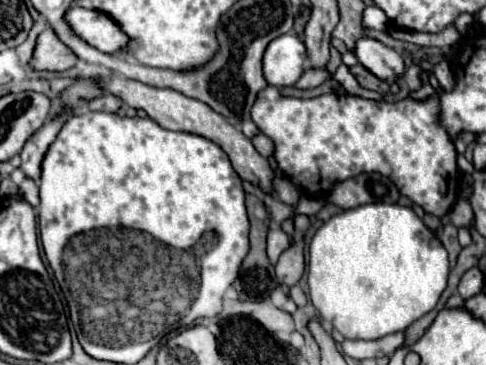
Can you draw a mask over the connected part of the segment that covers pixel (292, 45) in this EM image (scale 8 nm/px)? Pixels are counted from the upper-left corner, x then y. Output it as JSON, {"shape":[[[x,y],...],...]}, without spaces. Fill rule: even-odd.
{"shape":[[[282,34],[264,52],[264,76],[270,86],[294,86],[304,72],[306,48],[296,34]]]}

